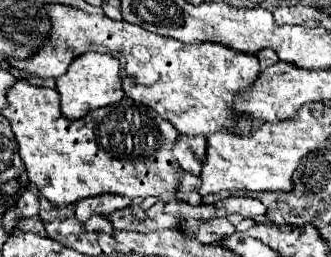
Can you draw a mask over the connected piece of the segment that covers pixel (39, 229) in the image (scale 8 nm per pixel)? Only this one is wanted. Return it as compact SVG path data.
M39 216L23 219L23 222L19 224L19 228L21 228L23 232L35 232L35 234L39 234L39 236L45 236L45 228L43 228L43 222L39 220Z

